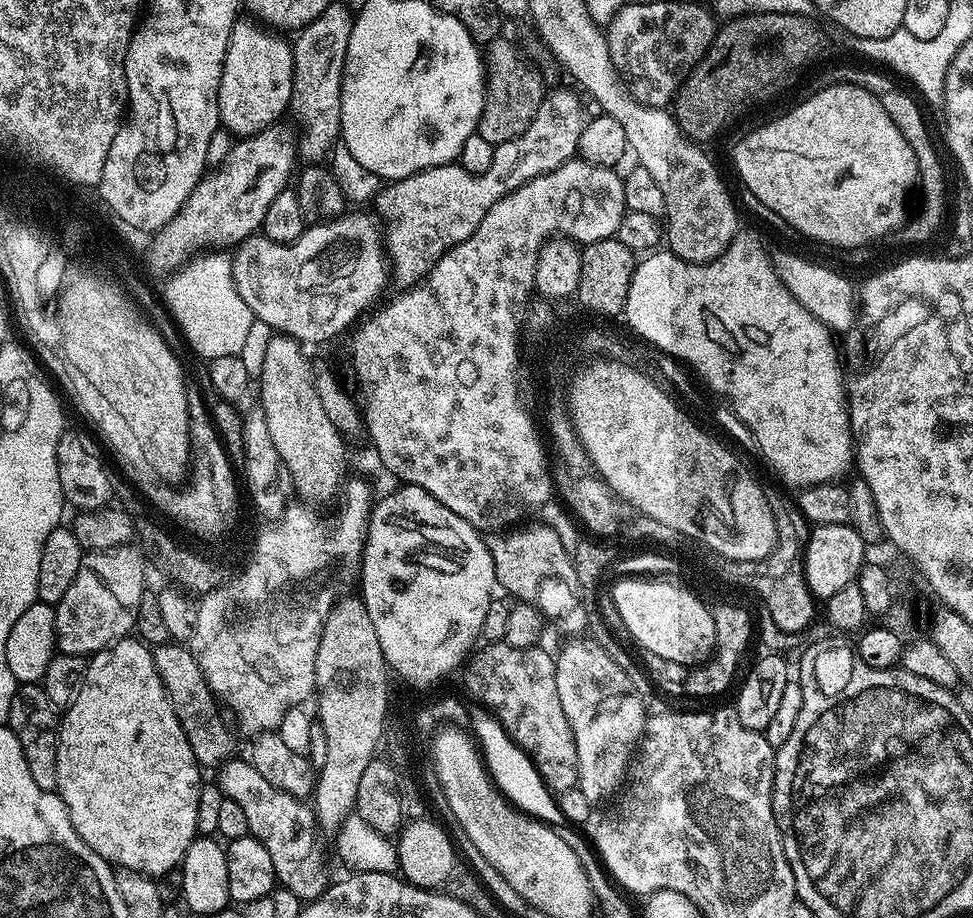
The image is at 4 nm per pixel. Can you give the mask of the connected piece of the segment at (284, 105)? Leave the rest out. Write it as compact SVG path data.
M237 19L232 28L218 86L220 123L223 131L231 132L236 138L266 130L283 117L280 116L283 112L285 115L289 111L294 74L292 44L280 37L283 35L273 34L259 23L244 19Z

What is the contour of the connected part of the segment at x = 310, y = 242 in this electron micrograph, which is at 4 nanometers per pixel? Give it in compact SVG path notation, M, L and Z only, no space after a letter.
M345 214L322 224L305 227L304 233L292 244L279 244L263 234L248 236L241 244L237 244L232 256L234 286L238 294L242 294L242 302L250 306L253 317L266 322L273 333L292 336L304 346L324 344L334 339L339 332L346 331L379 294L384 276L386 280L382 232L377 221L369 216Z

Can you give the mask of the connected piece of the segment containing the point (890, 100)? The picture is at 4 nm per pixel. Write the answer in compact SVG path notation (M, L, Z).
M893 90L881 96L880 101L886 114L890 114L890 122L894 122L894 126L898 126L898 130L902 130L902 138L906 138L906 142L910 142L910 150L914 150L914 158L918 162L920 171L918 188L919 191L924 191L924 197L920 200L921 208L917 212L915 209L914 215L905 223L902 235L908 244L924 244L944 224L944 211L948 208L948 188L944 185L944 168L940 165L940 156L936 153L935 146L932 145L928 124L924 121L919 106L916 105L917 97L912 96L907 96L906 93L899 92L899 90Z

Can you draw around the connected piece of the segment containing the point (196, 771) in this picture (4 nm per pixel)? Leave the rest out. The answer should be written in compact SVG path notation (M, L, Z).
M125 638L87 661L78 698L74 698L60 721L56 745L56 792L66 806L78 838L109 866L128 868L153 878L167 877L168 871L183 861L186 850L198 836L196 819L202 768L196 763L190 742L186 742L186 734L174 714L162 678L158 678L149 645L139 638Z

